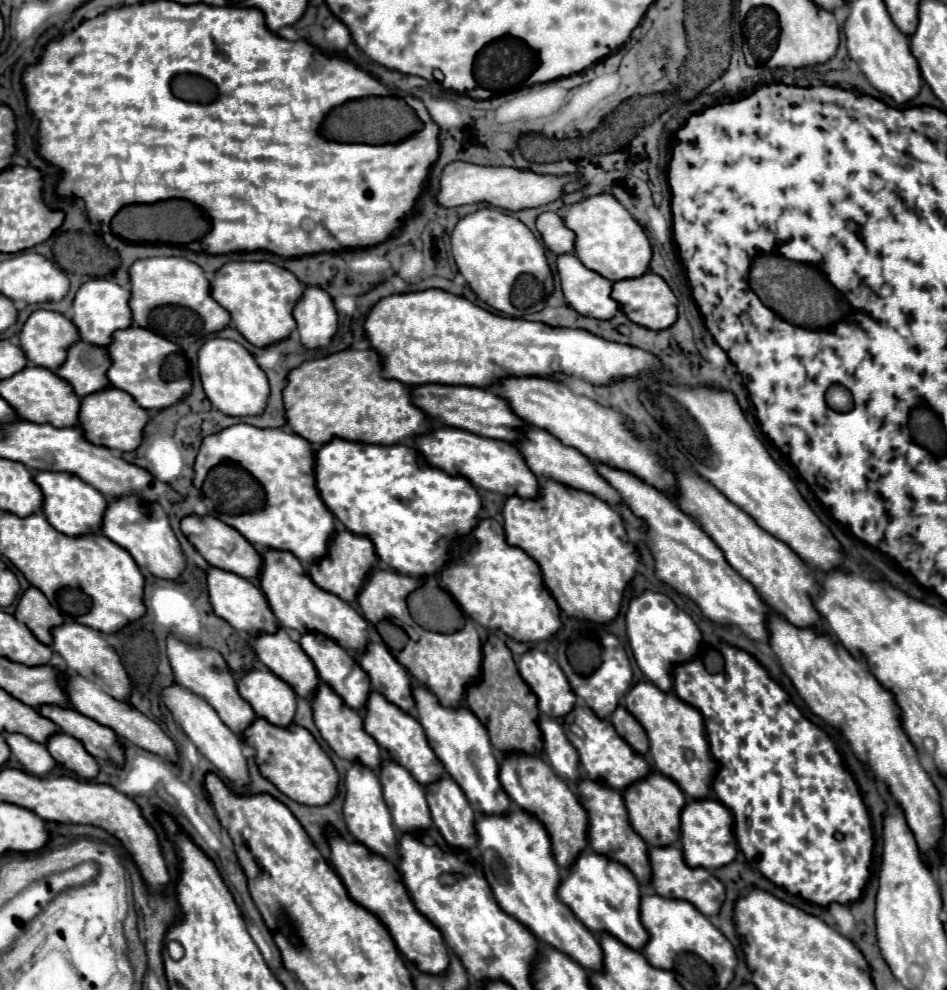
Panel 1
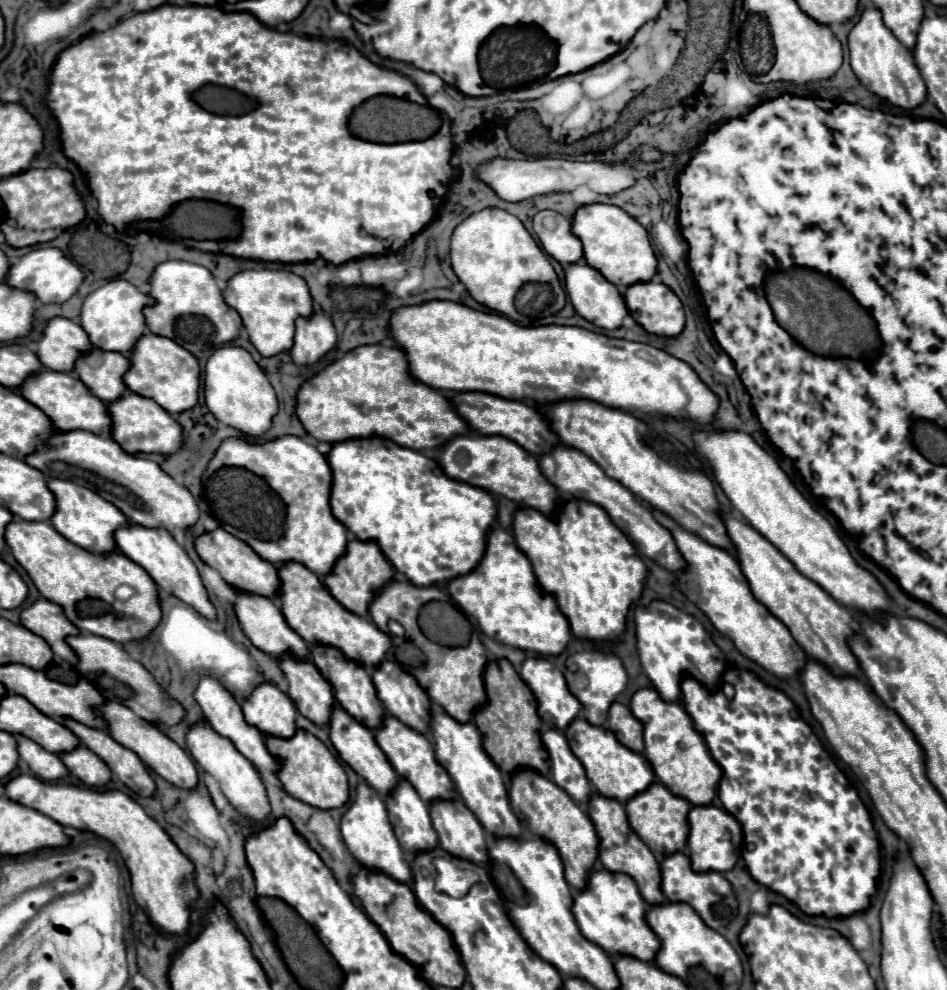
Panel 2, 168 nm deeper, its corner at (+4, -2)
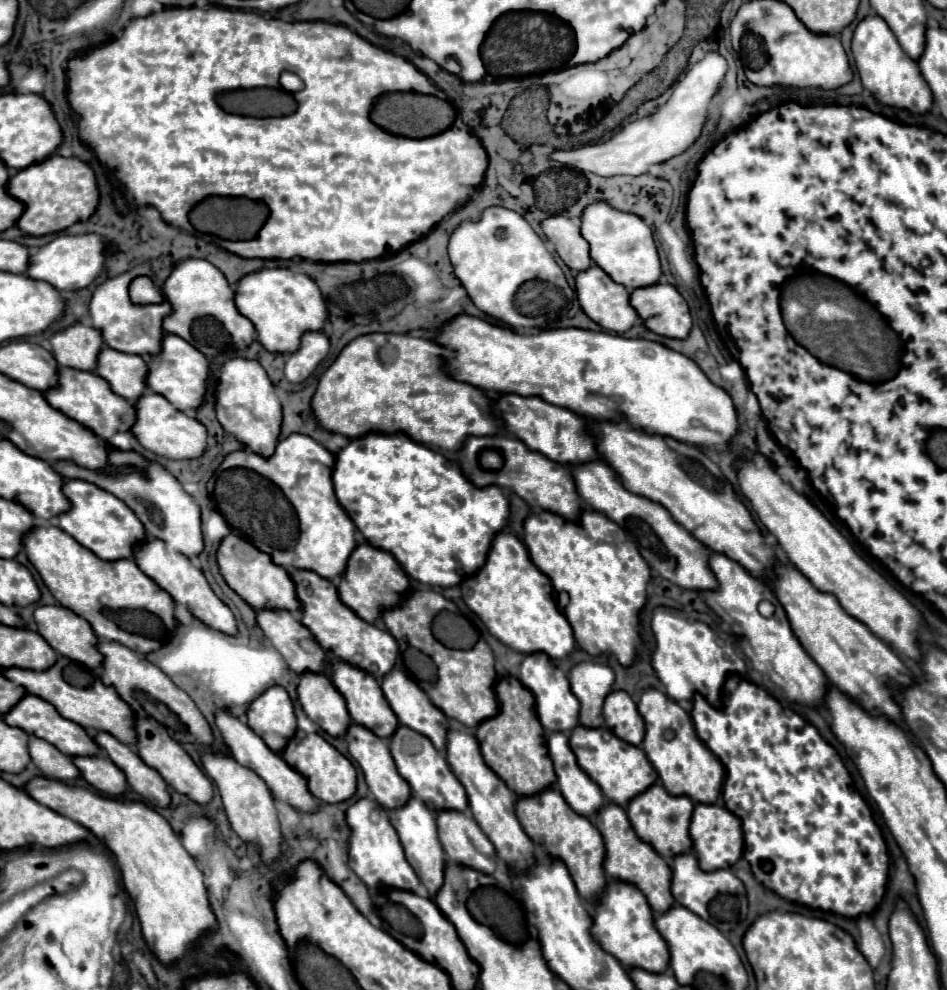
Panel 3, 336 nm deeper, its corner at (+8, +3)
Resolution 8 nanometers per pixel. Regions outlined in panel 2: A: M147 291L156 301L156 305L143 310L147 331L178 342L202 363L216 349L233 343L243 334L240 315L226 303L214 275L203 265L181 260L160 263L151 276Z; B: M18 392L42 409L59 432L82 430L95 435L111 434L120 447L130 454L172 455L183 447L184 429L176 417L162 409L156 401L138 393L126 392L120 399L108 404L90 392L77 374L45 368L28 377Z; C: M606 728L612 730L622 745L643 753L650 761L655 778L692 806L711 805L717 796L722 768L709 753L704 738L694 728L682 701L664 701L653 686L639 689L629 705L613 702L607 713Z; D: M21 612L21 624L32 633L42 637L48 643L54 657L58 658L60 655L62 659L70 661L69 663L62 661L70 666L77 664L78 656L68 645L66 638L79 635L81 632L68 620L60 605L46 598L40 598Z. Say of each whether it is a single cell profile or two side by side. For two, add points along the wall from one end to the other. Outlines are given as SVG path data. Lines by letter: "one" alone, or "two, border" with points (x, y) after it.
A: one
B: two, border (109, 404), (111, 419), (111, 433)
C: two, border (628, 705), (631, 713), (643, 726), (643, 752)
D: one

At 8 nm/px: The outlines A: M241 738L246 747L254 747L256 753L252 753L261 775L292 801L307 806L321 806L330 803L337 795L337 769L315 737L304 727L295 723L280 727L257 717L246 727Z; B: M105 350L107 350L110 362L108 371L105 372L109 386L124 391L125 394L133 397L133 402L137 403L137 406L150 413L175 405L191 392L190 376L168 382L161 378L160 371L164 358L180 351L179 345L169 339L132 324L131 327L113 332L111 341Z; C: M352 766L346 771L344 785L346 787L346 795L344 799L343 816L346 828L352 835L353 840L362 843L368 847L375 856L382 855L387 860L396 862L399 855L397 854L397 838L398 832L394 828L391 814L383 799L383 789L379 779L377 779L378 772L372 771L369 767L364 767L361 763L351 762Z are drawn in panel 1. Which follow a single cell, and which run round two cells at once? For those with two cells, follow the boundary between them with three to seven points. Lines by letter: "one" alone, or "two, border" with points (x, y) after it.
A: one
B: one
C: one

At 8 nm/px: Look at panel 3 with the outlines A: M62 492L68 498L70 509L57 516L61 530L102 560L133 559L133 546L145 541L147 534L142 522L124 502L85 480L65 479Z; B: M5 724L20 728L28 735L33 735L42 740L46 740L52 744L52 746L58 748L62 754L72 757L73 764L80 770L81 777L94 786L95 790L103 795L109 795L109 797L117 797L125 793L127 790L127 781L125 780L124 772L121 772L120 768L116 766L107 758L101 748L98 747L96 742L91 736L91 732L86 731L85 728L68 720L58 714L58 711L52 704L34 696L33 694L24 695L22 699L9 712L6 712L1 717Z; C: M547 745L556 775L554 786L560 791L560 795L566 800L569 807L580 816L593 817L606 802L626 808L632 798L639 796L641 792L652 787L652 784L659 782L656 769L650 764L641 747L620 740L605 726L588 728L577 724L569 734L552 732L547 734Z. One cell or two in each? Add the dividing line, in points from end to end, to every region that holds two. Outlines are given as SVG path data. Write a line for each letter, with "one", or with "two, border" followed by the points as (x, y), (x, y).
A: one
B: two, border (102, 752), (93, 755), (74, 755), (72, 757)
C: two, border (568, 734), (568, 743), (574, 753), (576, 763), (599, 787), (606, 801)

